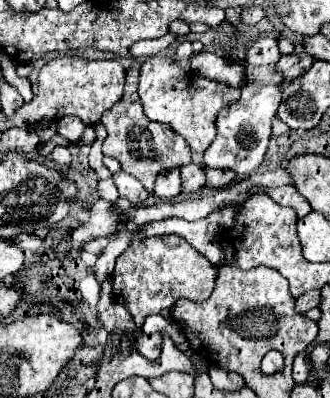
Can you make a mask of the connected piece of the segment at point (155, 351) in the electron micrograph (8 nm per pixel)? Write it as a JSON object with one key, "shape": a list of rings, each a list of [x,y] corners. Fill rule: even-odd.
{"shape":[[[142,333],[142,335],[136,339],[136,345],[134,345],[134,347],[136,347],[136,351],[138,351],[140,355],[150,361],[155,361],[161,353],[162,341],[162,336],[158,335],[158,333],[154,333],[154,335]]]}

